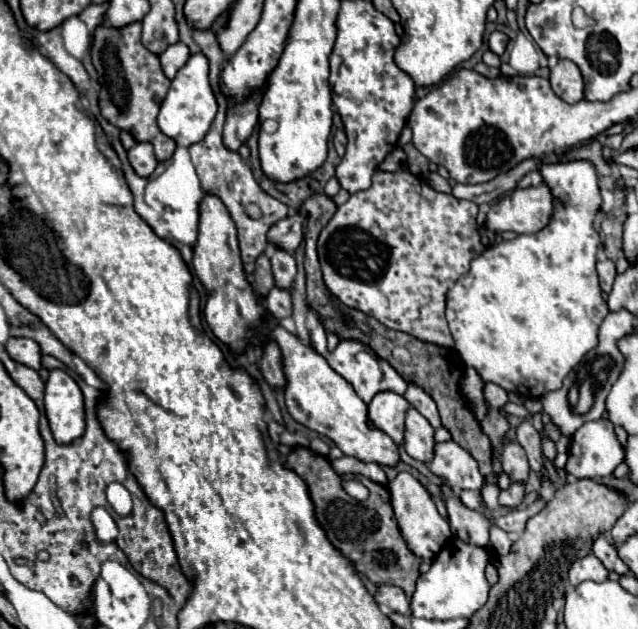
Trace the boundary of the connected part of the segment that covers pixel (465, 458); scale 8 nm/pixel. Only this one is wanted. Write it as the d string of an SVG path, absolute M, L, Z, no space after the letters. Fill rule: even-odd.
M454 441L436 443L434 457L426 463L432 475L444 479L454 489L482 489L484 477L476 461Z

